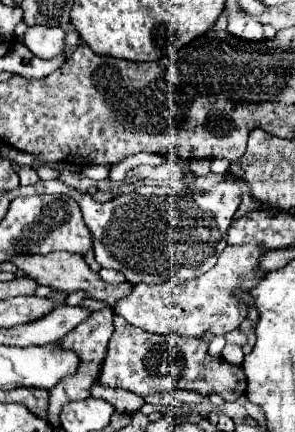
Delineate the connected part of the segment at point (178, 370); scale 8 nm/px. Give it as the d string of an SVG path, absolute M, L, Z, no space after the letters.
M114 315L114 333L108 343L98 381L108 387L132 391L140 397L170 389L188 389L202 395L218 393L224 401L236 401L246 391L244 369L226 363L222 357L210 357L208 345L200 337L154 335L132 327L120 315Z

